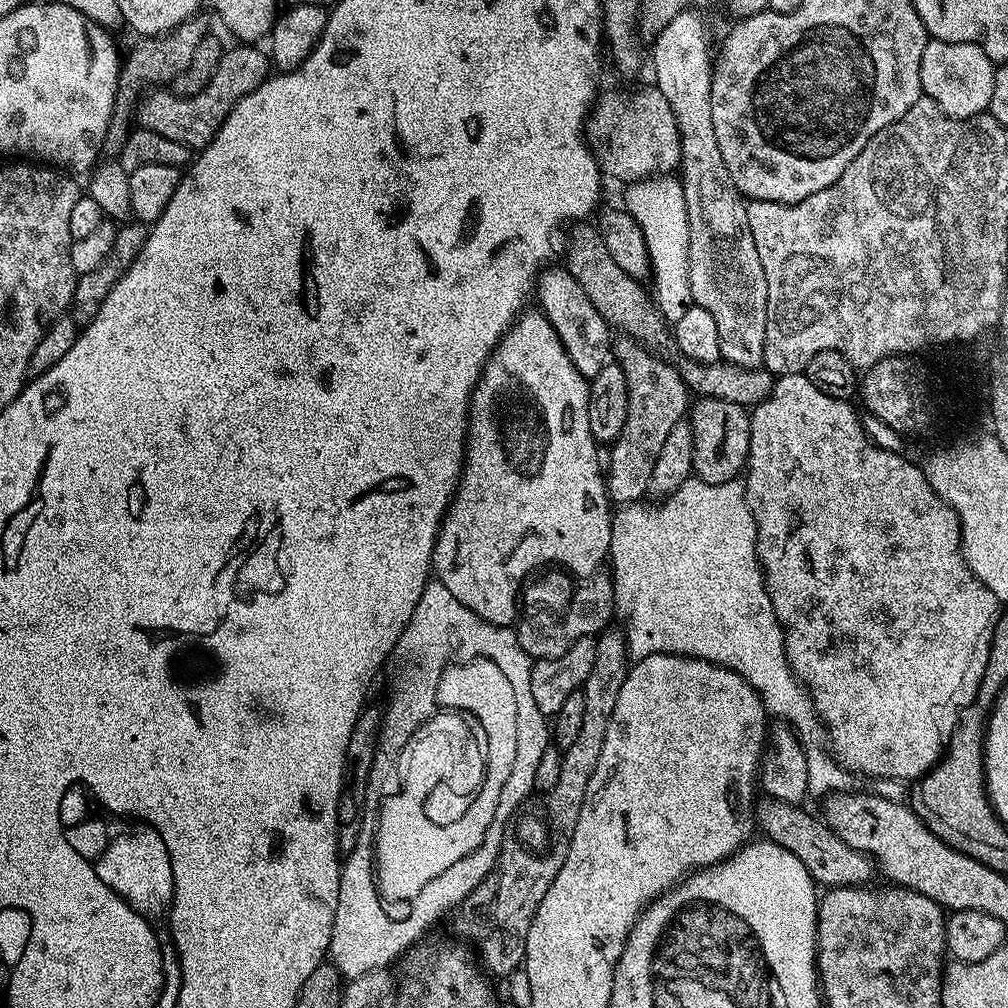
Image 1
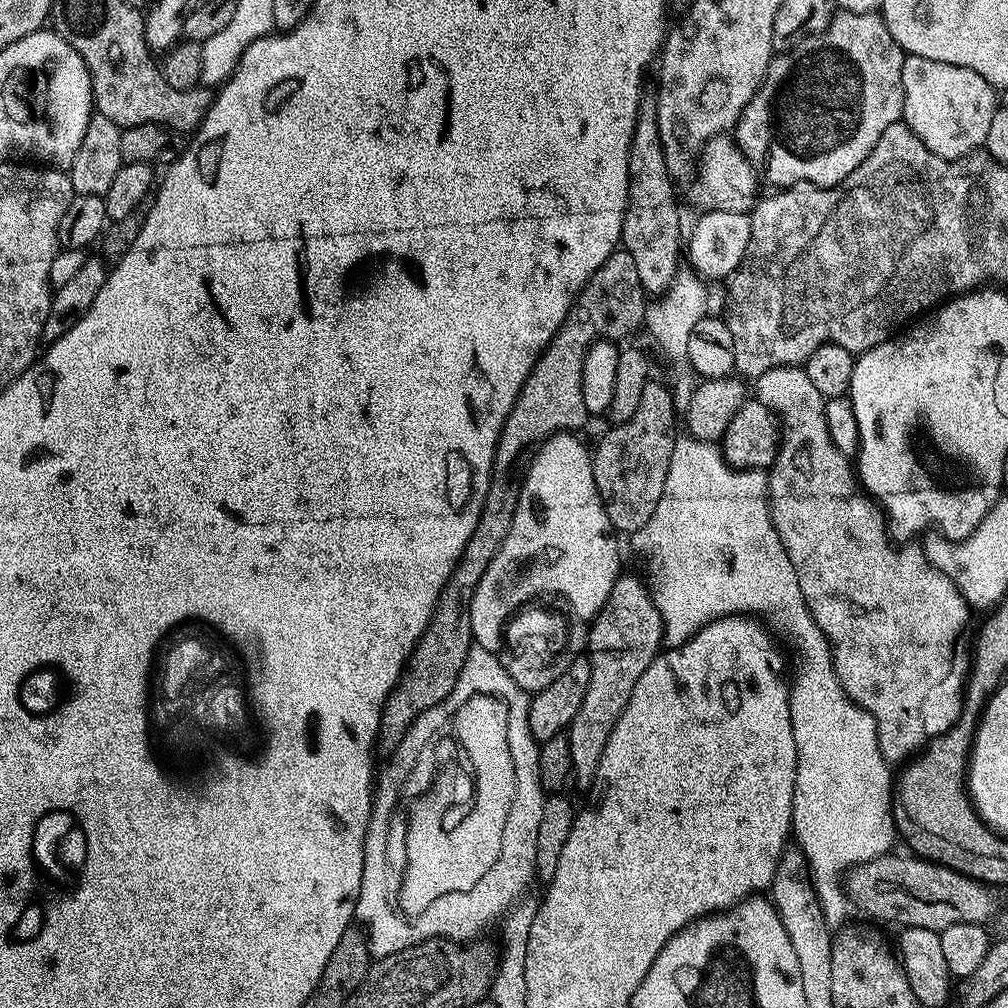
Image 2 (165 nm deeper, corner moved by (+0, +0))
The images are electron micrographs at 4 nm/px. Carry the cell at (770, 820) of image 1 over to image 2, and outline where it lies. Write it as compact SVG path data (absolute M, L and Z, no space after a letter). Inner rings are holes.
M911 854L896 855L879 856L847 873L844 891L855 911L857 908L876 920L900 924L901 929L921 928L935 932L958 922L987 925L997 915L996 896L992 893L995 891L989 885Z

